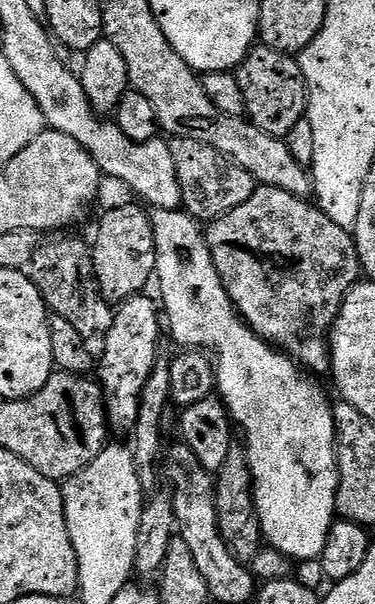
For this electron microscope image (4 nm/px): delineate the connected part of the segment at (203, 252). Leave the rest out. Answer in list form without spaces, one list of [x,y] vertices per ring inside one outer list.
[[[159,208],[153,209],[149,218],[156,242],[156,284],[162,287],[160,304],[164,309],[165,323],[166,320],[170,323],[170,332],[176,343],[203,344],[214,351],[216,392],[230,413],[231,421],[240,429],[244,441],[250,478],[254,482],[254,505],[265,543],[291,556],[294,562],[317,560],[324,550],[330,525],[336,519],[334,503],[338,497],[338,462],[331,401],[326,401],[325,394],[291,357],[256,335],[239,316],[238,309],[220,282],[220,274],[212,262],[210,247],[206,244],[199,221],[184,210]]]

